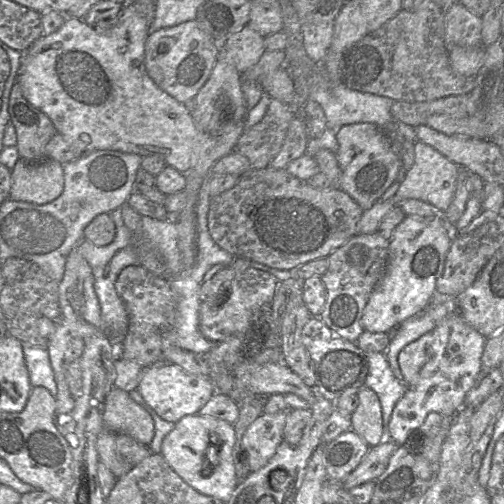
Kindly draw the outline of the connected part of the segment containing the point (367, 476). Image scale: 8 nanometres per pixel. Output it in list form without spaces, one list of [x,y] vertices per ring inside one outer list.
[[[393,441],[371,447],[356,469],[343,481],[344,488],[349,491],[366,482],[375,482],[387,469],[397,447]]]

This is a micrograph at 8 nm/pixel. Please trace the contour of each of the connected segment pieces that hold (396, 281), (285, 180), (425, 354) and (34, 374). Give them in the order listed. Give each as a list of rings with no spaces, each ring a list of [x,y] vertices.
[[[405,216],[389,239],[388,257],[383,274],[361,318],[364,330],[391,333],[403,321],[430,305],[436,292],[437,280],[444,269],[452,237],[453,228],[448,228],[435,216]]]
[[[267,166],[249,169],[239,177],[231,189],[210,197],[208,230],[213,241],[236,258],[245,258],[271,268],[291,271],[306,262],[327,258],[355,236],[363,211],[358,203],[338,186],[315,188],[308,181],[294,177],[285,169]]]
[[[433,332],[408,344],[399,354],[399,365],[407,388],[415,387],[421,369],[432,357]]]
[[[27,343],[22,345],[31,386],[42,386],[55,397],[57,385],[48,350],[33,347]]]

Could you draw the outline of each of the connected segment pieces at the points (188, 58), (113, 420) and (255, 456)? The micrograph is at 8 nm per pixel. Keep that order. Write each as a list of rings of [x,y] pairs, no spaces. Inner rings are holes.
[[[194,19],[150,32],[144,45],[144,65],[148,76],[161,90],[172,96],[178,102],[184,103],[194,98],[208,79],[219,50],[220,44],[202,30]]]
[[[114,386],[109,390],[103,401],[102,419],[104,428],[113,434],[125,434],[147,446],[153,440],[153,418],[124,390]]]
[[[288,408],[276,414],[262,413],[248,427],[243,444],[249,456],[250,472],[264,467],[275,455],[284,440],[286,420],[292,410]]]

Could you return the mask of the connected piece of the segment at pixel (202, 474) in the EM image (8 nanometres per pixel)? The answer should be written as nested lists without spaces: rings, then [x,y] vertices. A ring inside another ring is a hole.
[[[197,413],[184,416],[175,424],[174,429],[163,440],[160,454],[196,491],[227,503],[238,485],[233,457],[234,446],[234,425]]]

